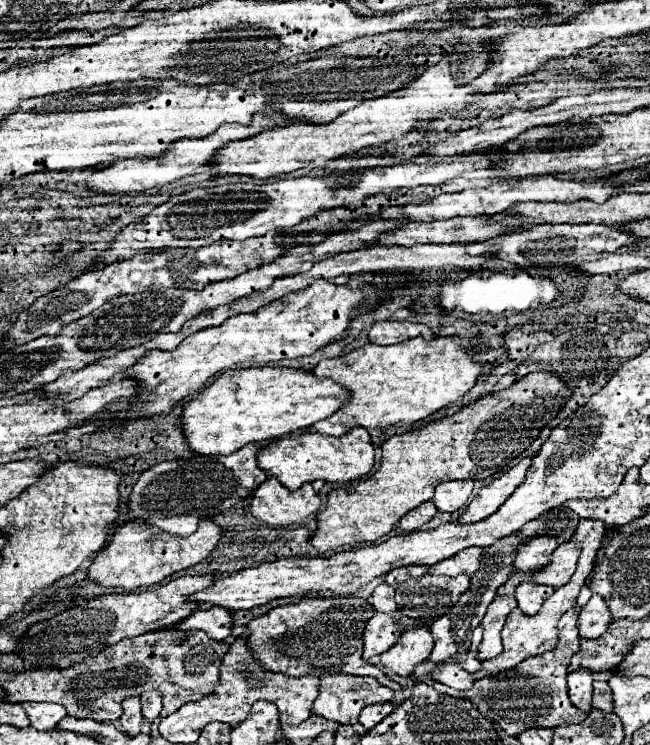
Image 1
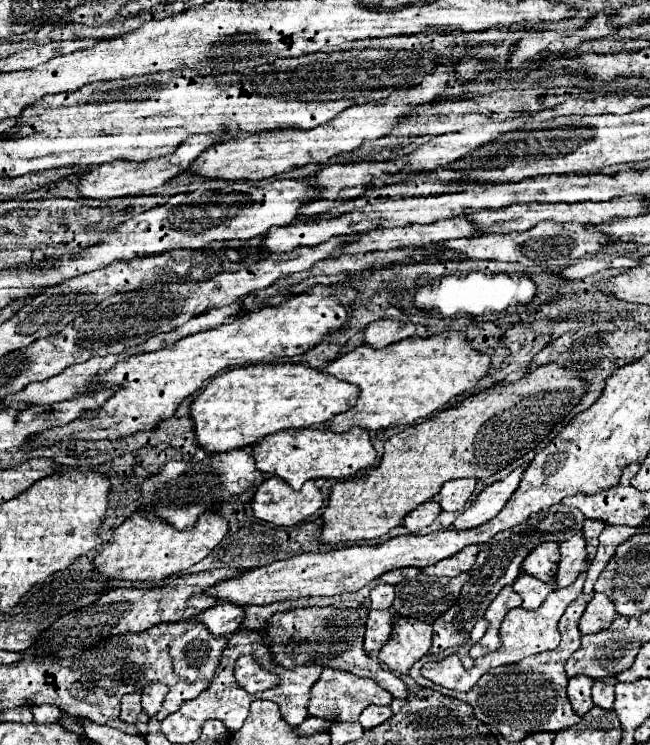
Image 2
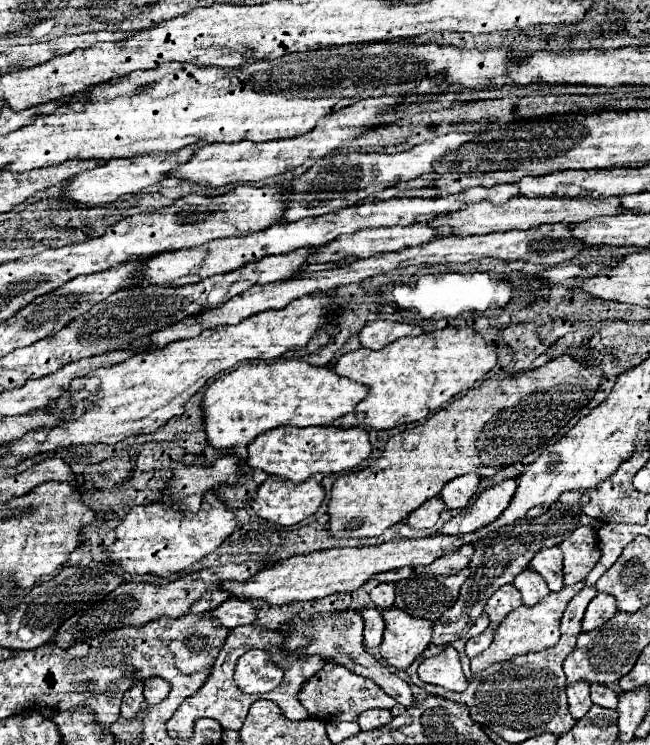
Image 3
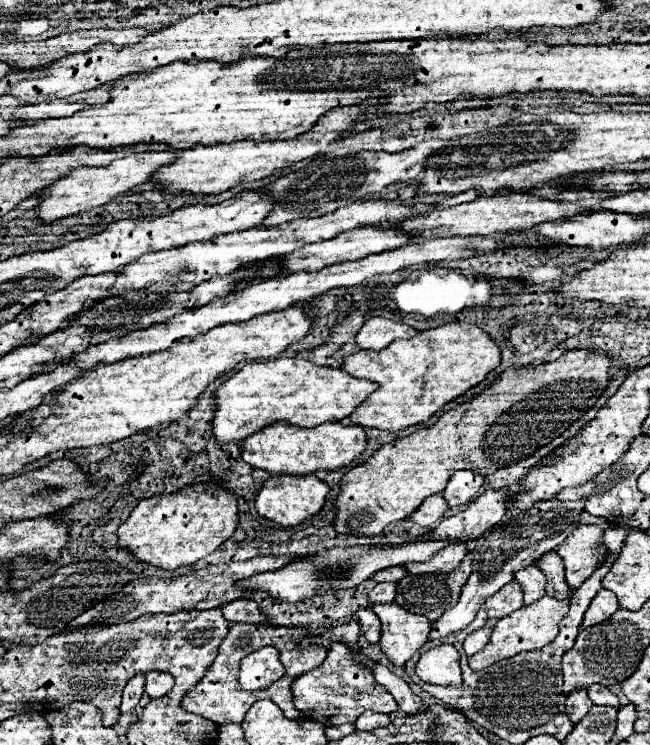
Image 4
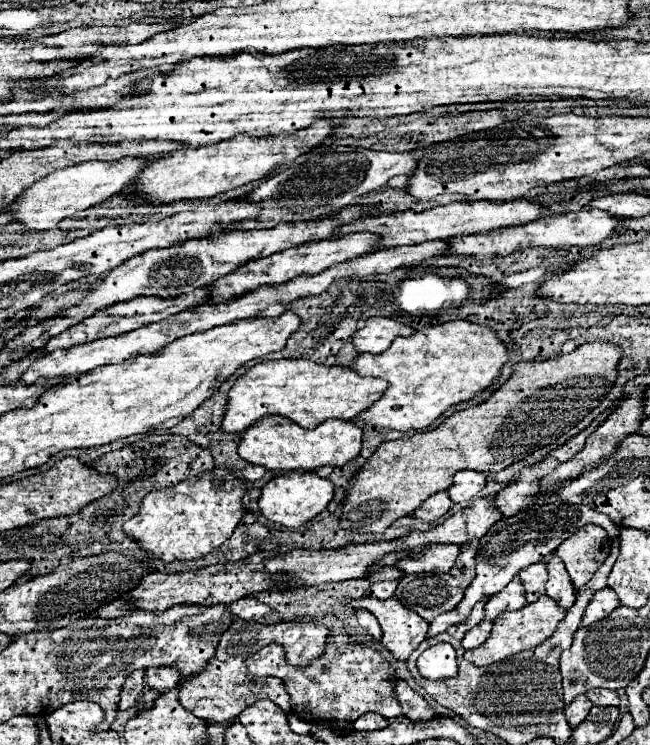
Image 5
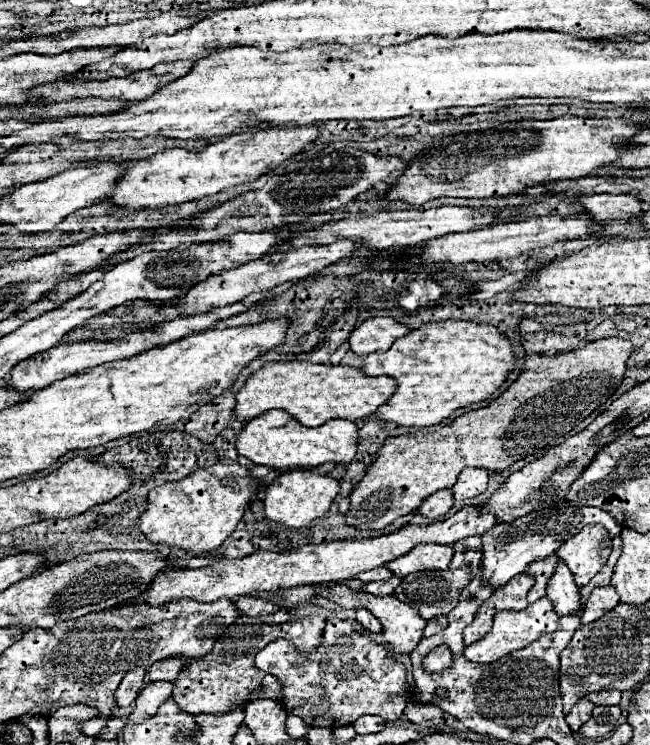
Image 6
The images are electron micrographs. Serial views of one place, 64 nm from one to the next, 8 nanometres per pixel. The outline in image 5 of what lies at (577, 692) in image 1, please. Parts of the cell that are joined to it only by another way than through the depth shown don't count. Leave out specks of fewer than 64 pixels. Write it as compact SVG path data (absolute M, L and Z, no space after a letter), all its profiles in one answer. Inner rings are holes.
M578 696L572 704L568 704L564 714L566 714L566 720L568 720L570 728L576 728L578 724L582 724L582 720L588 716L590 708L592 708L592 702L586 696Z

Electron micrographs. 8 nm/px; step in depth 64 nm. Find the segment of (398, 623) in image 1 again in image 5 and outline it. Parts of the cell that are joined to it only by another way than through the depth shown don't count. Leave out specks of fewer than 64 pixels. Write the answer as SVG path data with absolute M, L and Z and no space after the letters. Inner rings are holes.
M358 610L356 612L356 618L358 618L358 622L360 622L360 626L372 636L372 638L380 638L382 636L382 628L380 628L380 624L378 624L378 620L372 616L372 614L368 614L366 610Z

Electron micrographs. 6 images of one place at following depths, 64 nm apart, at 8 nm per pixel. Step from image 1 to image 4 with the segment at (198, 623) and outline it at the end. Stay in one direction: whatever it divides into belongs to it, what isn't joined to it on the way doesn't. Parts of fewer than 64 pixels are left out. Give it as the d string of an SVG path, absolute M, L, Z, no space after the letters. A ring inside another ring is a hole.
M238 598L222 608L222 614L228 622L260 622L268 624L268 616L258 608L252 598Z

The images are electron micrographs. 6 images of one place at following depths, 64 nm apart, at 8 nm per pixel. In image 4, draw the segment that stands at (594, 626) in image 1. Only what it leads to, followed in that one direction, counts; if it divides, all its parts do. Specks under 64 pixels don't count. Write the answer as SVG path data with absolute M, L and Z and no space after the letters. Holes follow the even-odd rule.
M600 590L594 600L590 602L584 620L582 620L582 628L590 628L594 624L600 624L602 620L608 620L616 610L618 610L618 598L610 592L610 590Z

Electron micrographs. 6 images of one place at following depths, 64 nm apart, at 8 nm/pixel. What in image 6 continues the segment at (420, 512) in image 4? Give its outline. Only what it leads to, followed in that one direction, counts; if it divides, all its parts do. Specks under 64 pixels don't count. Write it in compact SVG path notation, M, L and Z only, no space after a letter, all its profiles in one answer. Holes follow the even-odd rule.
M440 490L440 492L434 492L432 496L428 496L422 506L418 508L418 512L426 518L432 518L432 520L442 520L450 508L454 506L454 494L452 490Z

